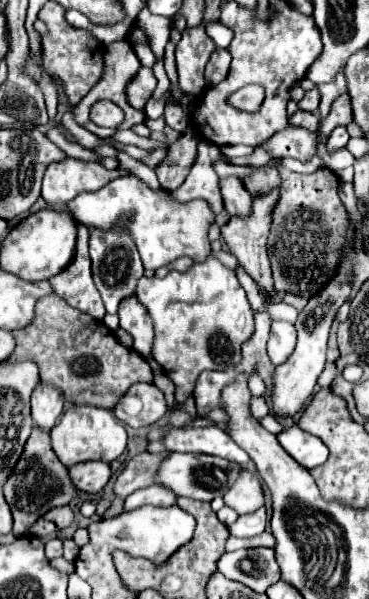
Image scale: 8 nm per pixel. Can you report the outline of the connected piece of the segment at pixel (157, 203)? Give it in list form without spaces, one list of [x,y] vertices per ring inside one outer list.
[[[121,176],[112,181],[112,187],[101,188],[95,192],[84,192],[67,204],[69,212],[77,222],[85,226],[109,228],[123,212],[135,212],[131,222],[131,234],[141,254],[143,266],[157,270],[171,264],[181,256],[193,258],[193,262],[205,262],[211,254],[209,246],[209,226],[215,222],[215,214],[205,200],[177,202],[169,198],[167,190],[151,190],[137,176]]]

